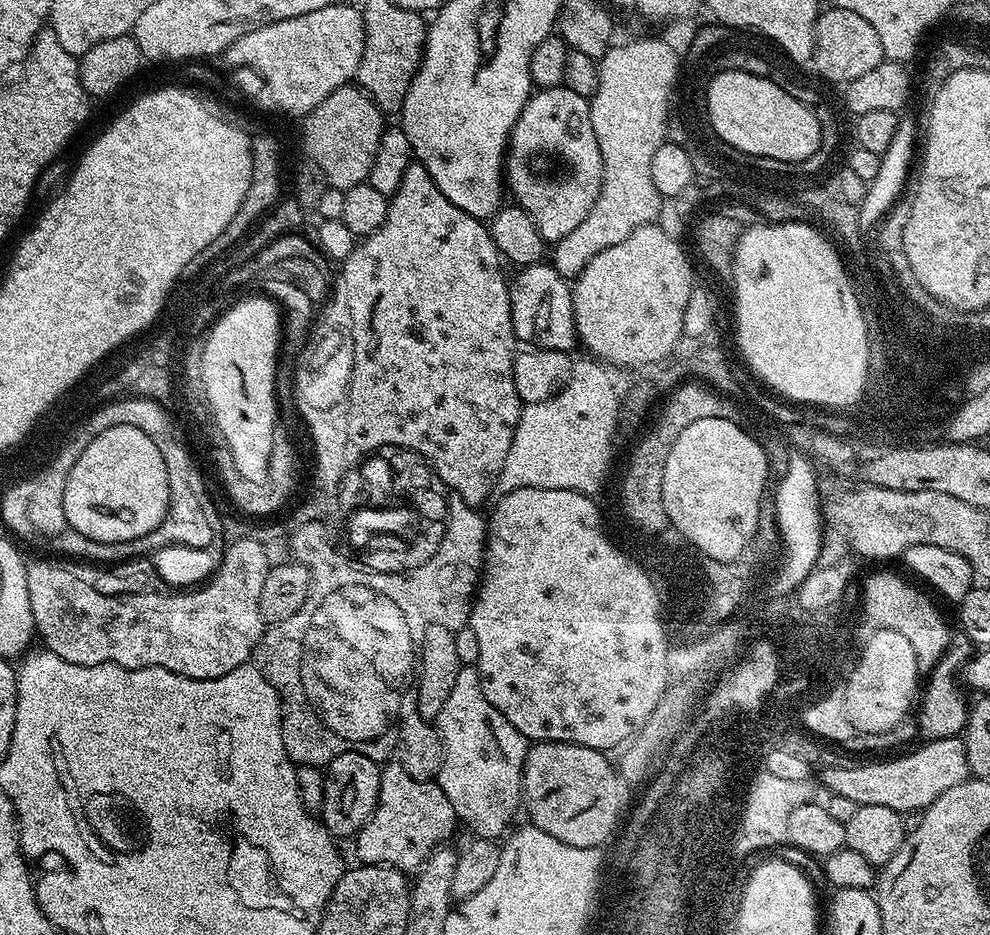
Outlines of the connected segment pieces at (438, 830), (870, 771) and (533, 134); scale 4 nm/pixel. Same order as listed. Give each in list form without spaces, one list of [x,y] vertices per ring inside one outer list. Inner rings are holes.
[[[385,763],[374,814],[354,837],[357,861],[360,864],[387,864],[405,874],[415,873],[437,848],[449,843],[456,827],[456,811],[439,783],[414,778],[404,769],[403,763]]]
[[[960,736],[930,740],[919,745],[917,752],[900,756],[897,760],[884,760],[881,764],[856,764],[849,767],[823,769],[824,784],[833,796],[850,798],[857,806],[890,806],[901,814],[916,814],[931,806],[938,794],[946,794],[950,786],[958,786],[969,779],[968,759],[964,741]]]
[[[566,87],[546,88],[537,91],[528,100],[506,149],[506,184],[516,195],[515,203],[534,218],[545,242],[566,238],[590,214],[602,186],[602,154],[598,150],[598,138],[594,138],[594,126],[590,122],[589,97],[574,94]]]

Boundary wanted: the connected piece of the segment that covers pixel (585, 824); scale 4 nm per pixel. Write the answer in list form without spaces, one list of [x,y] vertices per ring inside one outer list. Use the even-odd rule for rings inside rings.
[[[557,740],[533,743],[529,747],[528,757],[524,759],[522,778],[522,804],[526,812],[528,808],[528,816],[532,819],[529,821],[550,834],[550,838],[558,838],[558,842],[566,842],[566,846],[575,848],[600,848],[612,835],[613,839],[630,808],[630,786],[620,777],[617,765],[613,761],[611,764],[604,756],[607,755],[601,749],[581,744]]]

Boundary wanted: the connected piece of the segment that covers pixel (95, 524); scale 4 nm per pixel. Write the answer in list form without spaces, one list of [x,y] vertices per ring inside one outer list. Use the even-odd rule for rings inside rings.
[[[116,425],[98,434],[98,438],[82,450],[66,478],[64,509],[72,531],[86,534],[86,538],[94,538],[94,542],[130,542],[150,534],[150,530],[160,525],[168,509],[166,465],[158,446],[142,430],[130,425]]]

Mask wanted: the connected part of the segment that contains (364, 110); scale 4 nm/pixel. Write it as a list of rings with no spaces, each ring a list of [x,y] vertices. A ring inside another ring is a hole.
[[[343,84],[334,94],[322,98],[314,110],[303,117],[304,152],[307,159],[318,162],[324,179],[331,187],[345,190],[367,181],[370,166],[374,166],[374,154],[378,154],[378,142],[386,127],[385,113],[372,97],[359,86]]]

